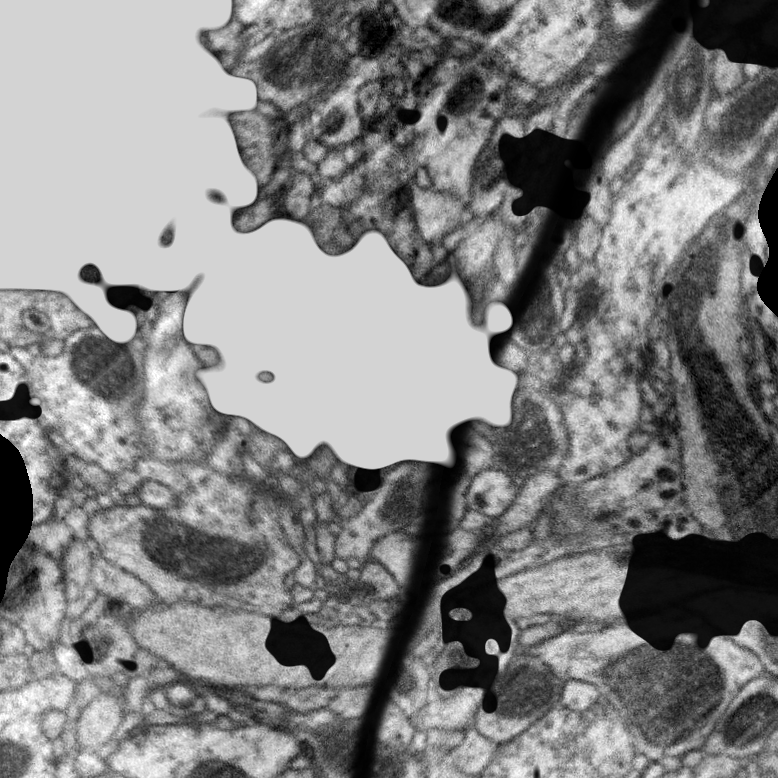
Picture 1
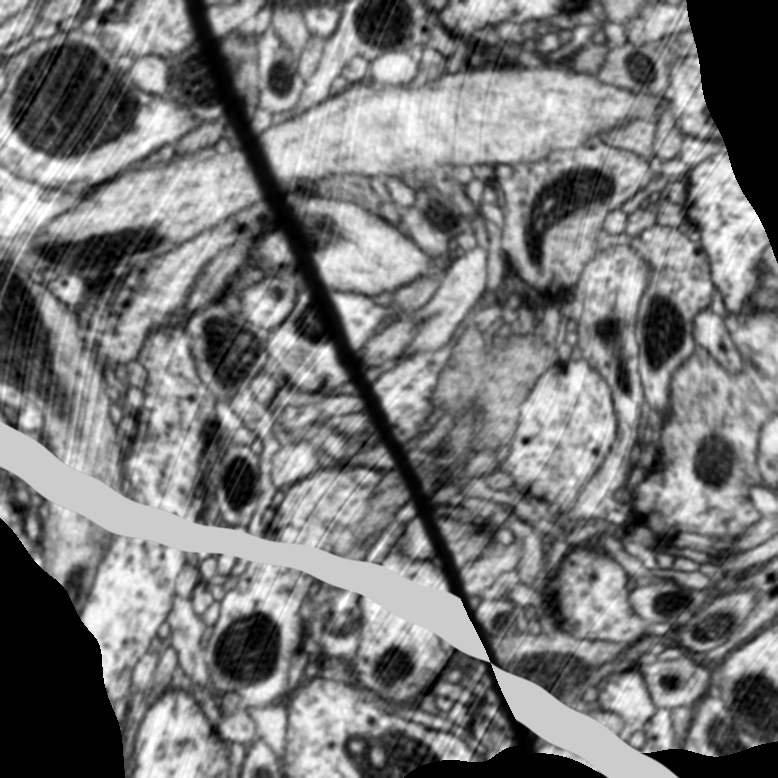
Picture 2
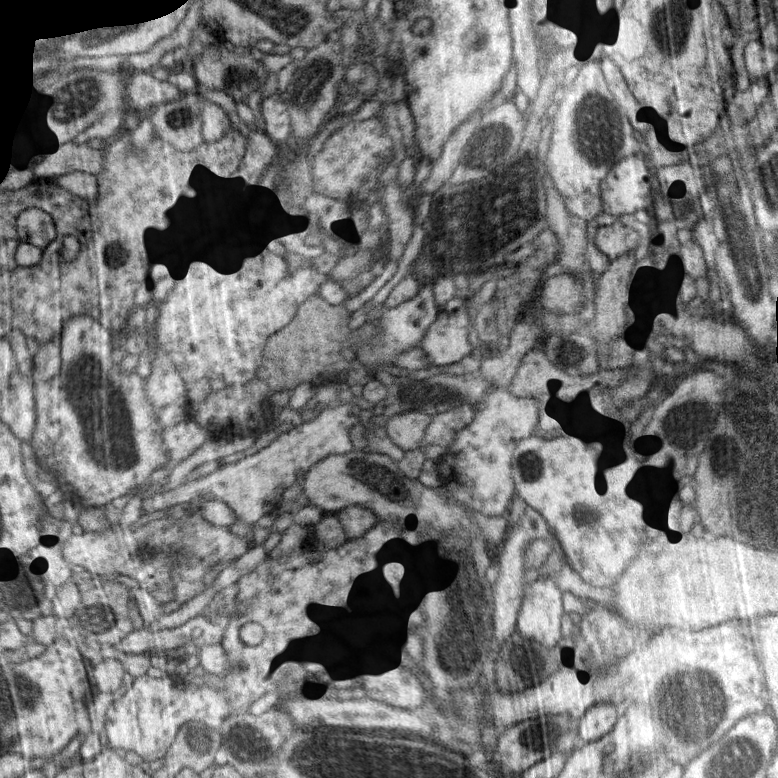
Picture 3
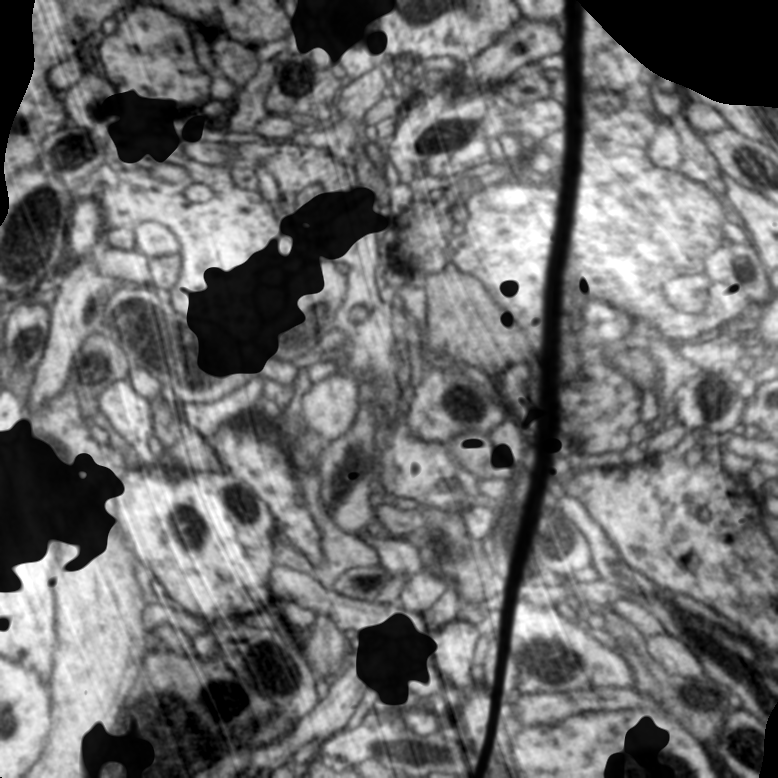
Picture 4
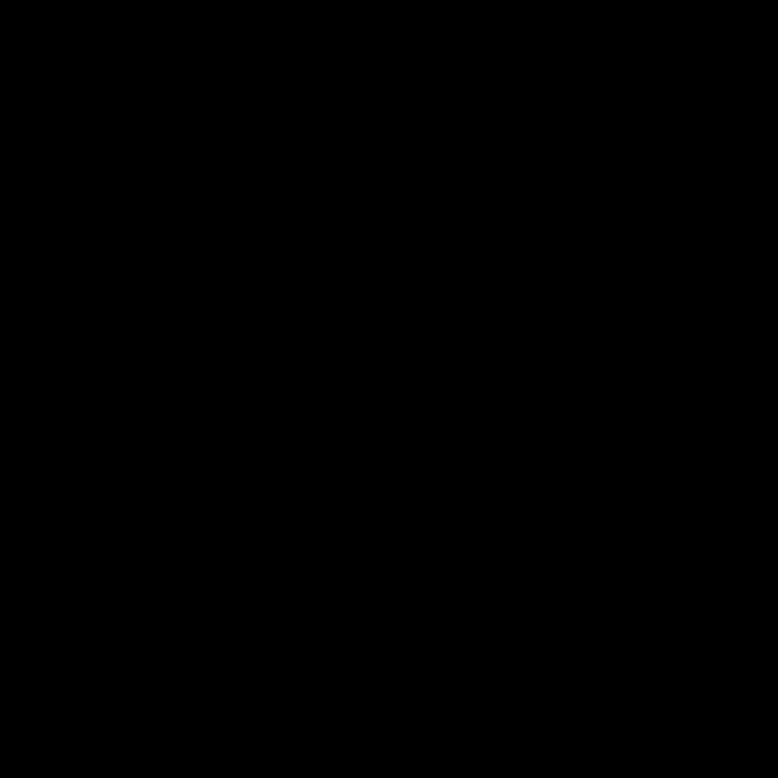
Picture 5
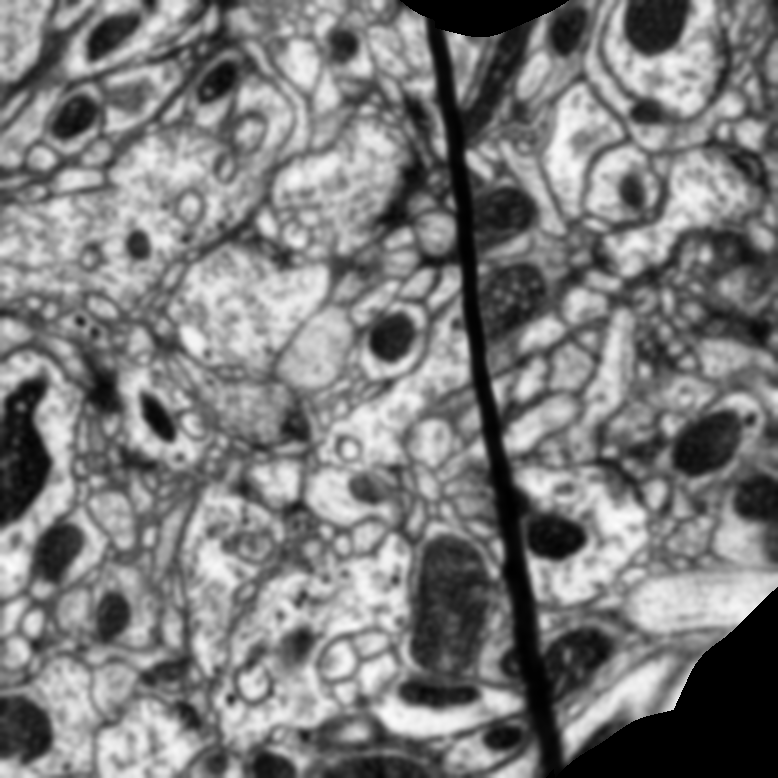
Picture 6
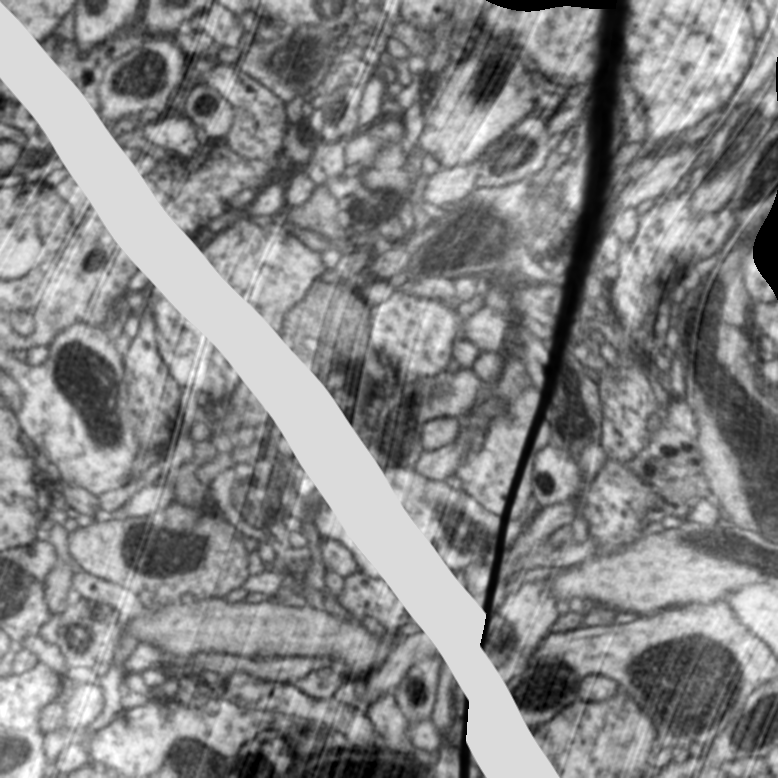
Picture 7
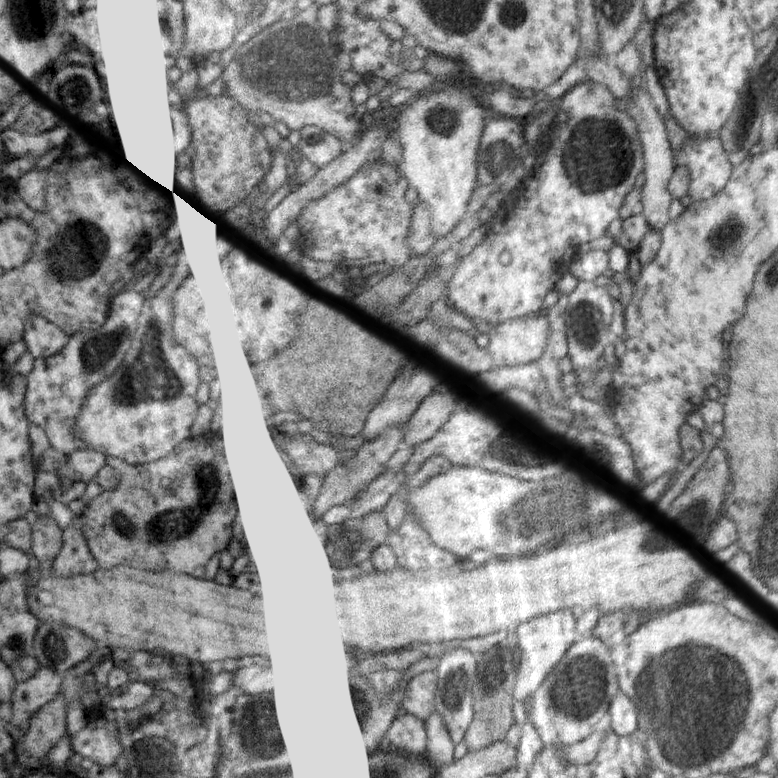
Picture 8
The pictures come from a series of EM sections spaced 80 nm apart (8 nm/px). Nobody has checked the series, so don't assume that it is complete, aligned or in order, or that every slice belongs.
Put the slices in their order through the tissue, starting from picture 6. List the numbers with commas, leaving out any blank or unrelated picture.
6, 4, 3, 7, 1, 2, 8

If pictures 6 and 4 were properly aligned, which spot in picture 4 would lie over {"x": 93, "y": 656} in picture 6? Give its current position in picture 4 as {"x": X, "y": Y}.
{"x": 273, "y": 58}

